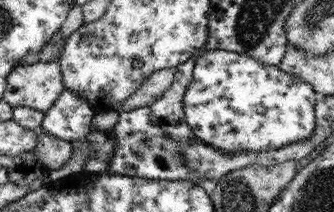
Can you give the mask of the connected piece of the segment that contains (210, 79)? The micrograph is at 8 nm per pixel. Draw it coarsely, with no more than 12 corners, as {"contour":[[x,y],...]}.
{"contour":[[248,54],[197,58],[186,122],[232,154],[315,134],[308,81]]}

